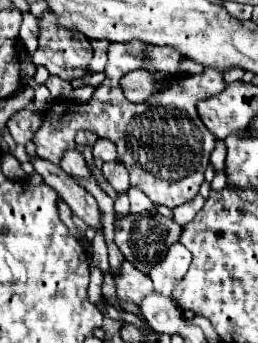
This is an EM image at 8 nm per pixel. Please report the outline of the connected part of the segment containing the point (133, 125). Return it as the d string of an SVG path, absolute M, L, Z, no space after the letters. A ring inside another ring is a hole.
M139 40L110 44L108 66L104 72L106 80L96 88L96 94L88 102L54 102L54 106L44 114L32 142L36 144L36 154L40 158L60 164L62 154L66 150L74 150L76 132L90 130L98 138L106 138L116 144L118 160L126 166L132 188L140 188L152 202L176 208L198 196L210 152L216 144L216 138L206 130L206 126L202 126L202 120L196 114L196 102L210 94L218 94L226 84L218 70L206 68L196 76L176 76L150 100L134 104L124 98L120 78L132 70L143 68L144 50L145 44ZM180 150L184 152L184 158L180 158Z

